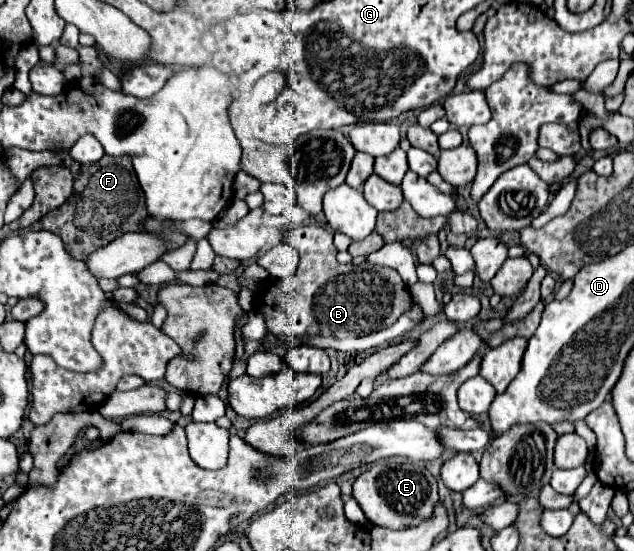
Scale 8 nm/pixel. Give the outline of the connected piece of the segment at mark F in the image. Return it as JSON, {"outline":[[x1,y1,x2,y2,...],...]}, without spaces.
{"outline":[[102,156,98,162,82,166,82,176,74,182,72,200,64,202,60,208,48,212,40,222,34,222,26,230,50,230,60,234,66,250,76,260,88,260,88,256,116,236,124,232,142,232,140,222,148,216,144,194,138,184,132,156]]}

